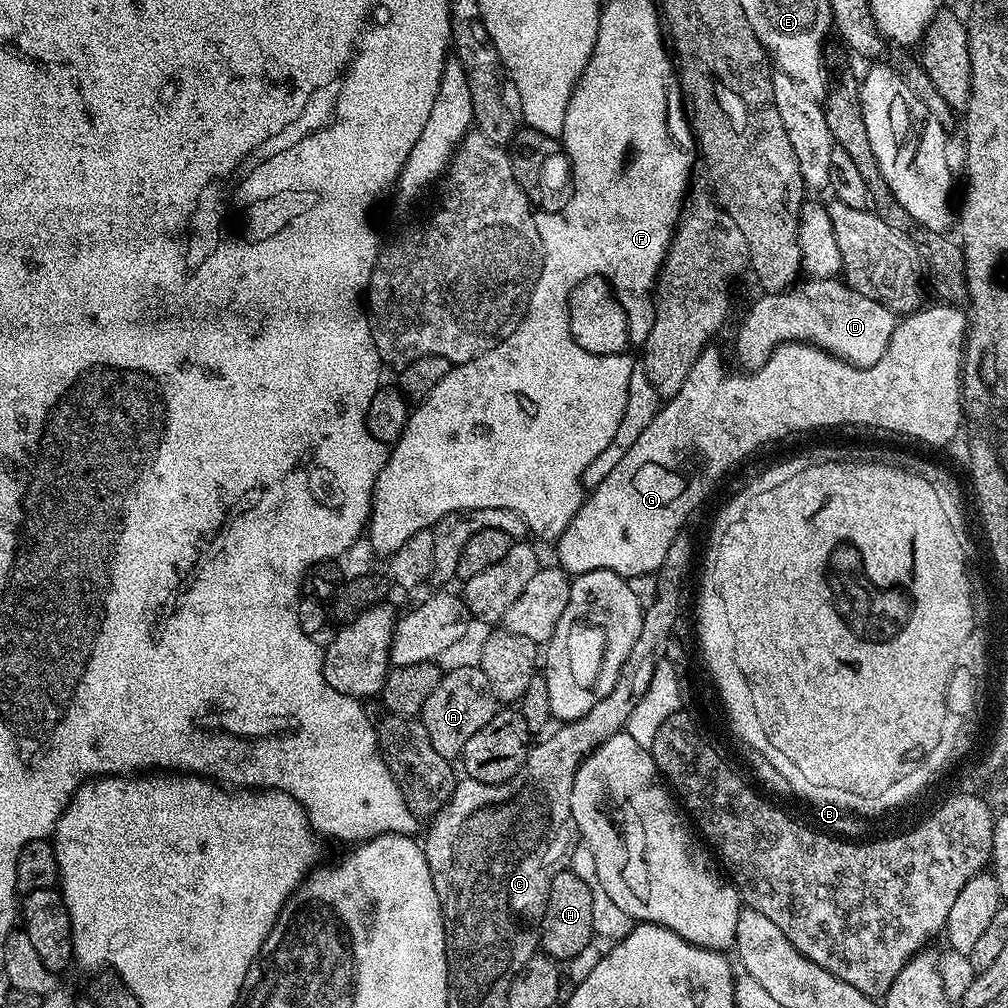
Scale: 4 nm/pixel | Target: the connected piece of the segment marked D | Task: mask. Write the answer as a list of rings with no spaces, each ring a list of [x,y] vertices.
[[[808,278],[805,281],[805,284],[797,283],[787,292],[760,294],[760,297],[753,302],[752,309],[745,314],[744,321],[736,332],[736,356],[745,364],[743,367],[748,370],[758,369],[771,358],[775,348],[793,342],[822,348],[832,356],[843,360],[844,363],[853,364],[856,368],[869,368],[877,364],[890,346],[890,338],[898,323],[897,313],[890,311],[878,300],[866,298],[866,294],[858,294],[853,288],[849,288],[843,279]]]

